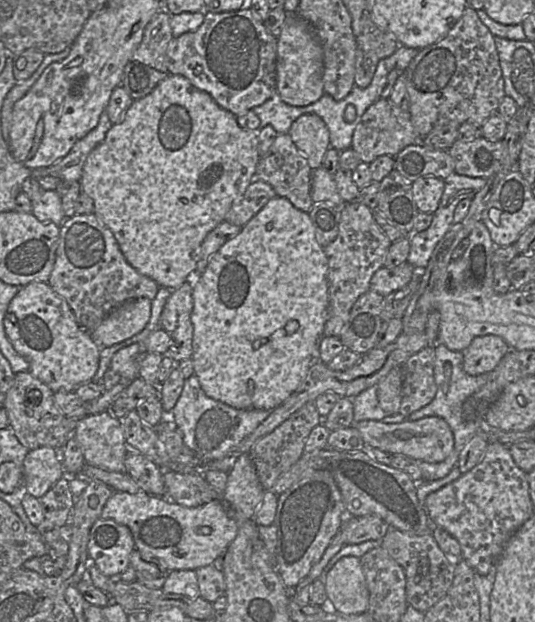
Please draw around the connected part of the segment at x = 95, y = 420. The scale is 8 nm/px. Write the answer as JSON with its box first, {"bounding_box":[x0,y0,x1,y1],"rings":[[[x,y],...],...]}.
{"bounding_box":[74,411,130,473],"rings":[[[108,411],[80,419],[74,437],[80,445],[86,464],[126,473],[124,460],[130,448],[125,441],[120,420]]]}

